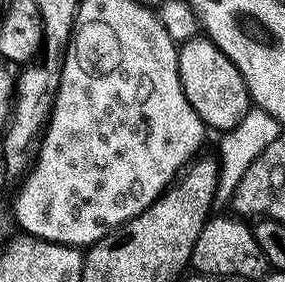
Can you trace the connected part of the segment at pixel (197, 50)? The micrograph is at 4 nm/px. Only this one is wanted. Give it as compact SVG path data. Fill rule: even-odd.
M196 36L180 43L178 75L181 76L182 90L189 104L193 105L203 124L212 131L224 132L233 129L250 111L248 88L240 70L216 48L210 38Z

